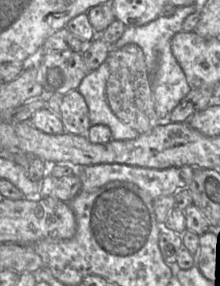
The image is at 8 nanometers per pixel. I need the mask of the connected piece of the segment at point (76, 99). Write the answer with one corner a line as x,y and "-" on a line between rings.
76,89
63,96
60,106
65,132
86,135
91,127
89,110
83,95

